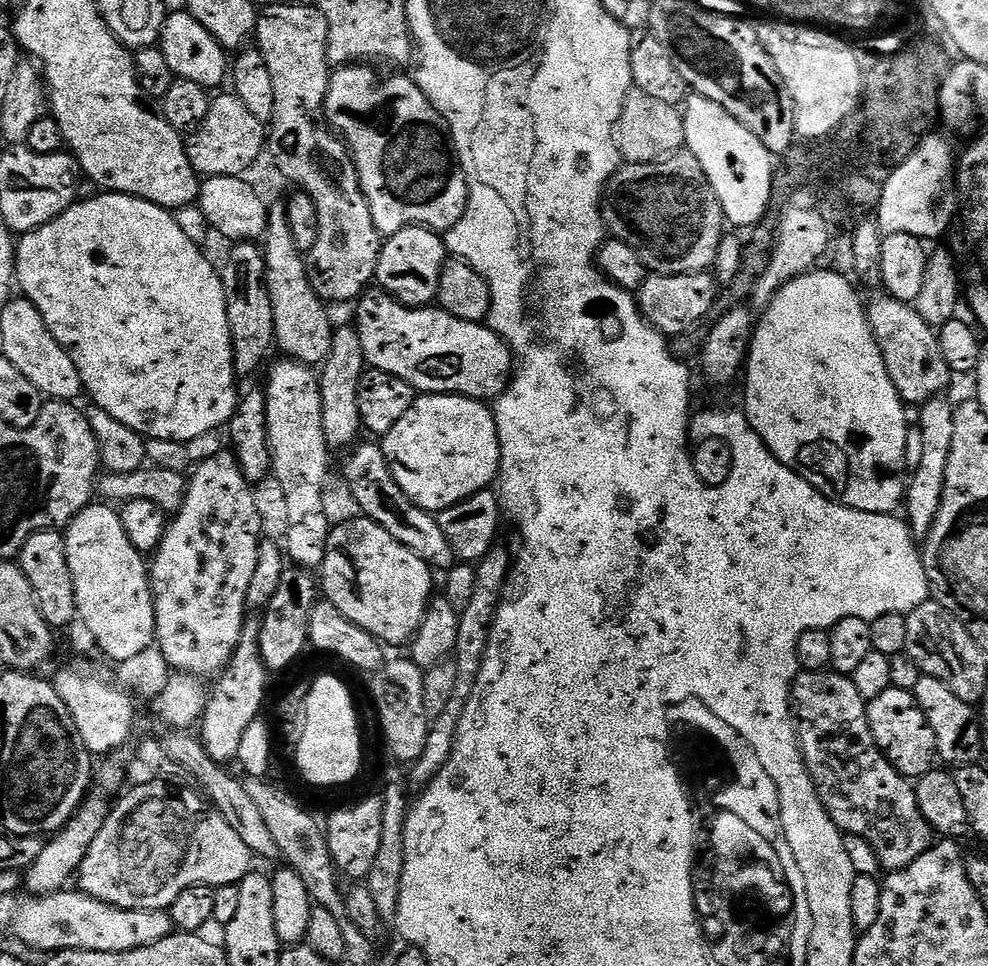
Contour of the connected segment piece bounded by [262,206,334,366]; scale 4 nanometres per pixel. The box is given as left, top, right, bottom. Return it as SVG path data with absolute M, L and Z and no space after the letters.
M283 207L268 209L267 231L262 237L264 271L268 293L274 310L274 330L277 345L284 349L289 360L298 360L309 366L323 365L332 345L334 323L328 317L325 301L316 293L316 285L308 280L308 266L300 247L290 234L290 226Z

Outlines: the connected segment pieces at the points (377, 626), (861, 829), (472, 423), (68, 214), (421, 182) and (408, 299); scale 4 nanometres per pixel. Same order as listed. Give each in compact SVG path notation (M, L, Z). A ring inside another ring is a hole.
M359 518L348 520L331 529L326 542L324 562L318 568L318 580L322 585L323 595L354 626L366 630L377 640L388 644L407 645L413 639L428 612L429 603L434 596L432 591L433 569L425 560L418 558L402 542L398 542L382 526L373 520Z
M833 670L801 671L793 681L791 699L804 764L834 824L845 835L861 837L867 841L879 867L885 871L904 869L910 862L916 861L931 847L930 836L933 837L934 832L919 811L913 783L893 767L875 744L868 726L867 701L860 696L851 677L837 674Z
M420 394L417 395L415 402L410 410L406 410L406 414L402 414L402 418L398 418L398 422L394 427L382 437L382 447L384 449L384 459L388 462L388 468L392 471L392 477L398 482L400 489L409 496L419 508L426 509L427 512L439 514L442 510L446 510L450 506L454 506L458 502L462 502L466 498L470 498L475 492L483 492L489 487L488 484L497 479L500 471L500 439L498 438L498 430L496 429L496 417L493 409L487 403L471 400L469 396L457 396L455 394Z
M104 192L92 196L89 200L81 199L68 207L63 214L54 217L49 224L35 228L33 232L25 232L16 244L16 274L18 288L23 299L29 300L40 311L50 334L66 350L66 354L74 362L80 375L83 391L93 405L101 407L129 427L137 435L148 440L166 439L191 442L199 436L215 433L212 420L204 420L204 416L216 416L216 412L224 412L224 416L235 417L238 412L238 395L236 396L236 367L232 364L232 335L228 321L228 307L224 293L224 281L221 273L212 269L204 252L188 237L188 232L175 220L169 209L158 206L149 200L137 196L127 196L121 192Z
M402 112L400 122L390 120L391 144L387 150L386 186L390 188L391 193L396 192L400 200L404 200L404 196L412 196L416 204L428 206L434 200L442 200L450 182L456 176L464 176L464 172L456 172L456 168L452 168L452 164L459 164L460 160L459 158L452 160L456 149L448 126L430 120L406 120L408 116L410 114ZM436 172L440 172L440 180L444 180L444 184L436 184Z
M411 226L383 241L376 267L375 283L388 295L409 306L428 306L436 300L440 272L444 269L444 236L431 228Z

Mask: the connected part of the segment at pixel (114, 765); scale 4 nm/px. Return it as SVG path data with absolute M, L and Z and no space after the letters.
M112 754L99 761L94 772L94 794L91 793L65 827L49 839L52 841L49 842L48 840L43 845L41 854L27 869L25 873L27 875L27 888L25 889L31 895L48 895L52 892L61 891L71 876L73 879L73 876L79 871L81 862L89 852L89 847L93 844L94 838L98 836L98 832L105 824L105 818L110 811L110 800L107 798L112 795L115 797L121 791L120 786L124 782L126 772L116 757L118 756Z

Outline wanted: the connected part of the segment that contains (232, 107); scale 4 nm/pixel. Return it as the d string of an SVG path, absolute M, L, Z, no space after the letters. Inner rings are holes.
M234 94L220 96L211 101L206 118L187 137L186 147L192 169L201 177L236 176L243 177L247 168L257 167L266 152L265 121L254 118L246 106Z

